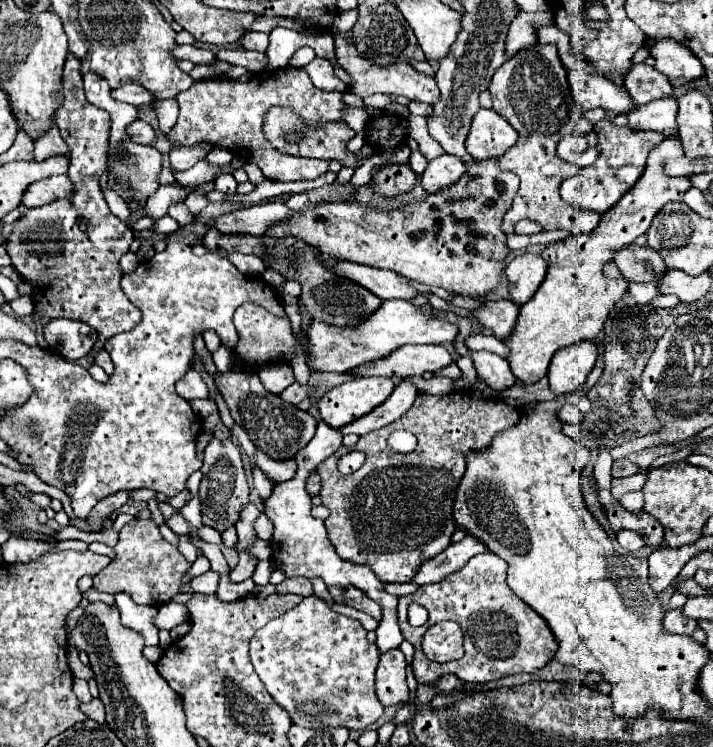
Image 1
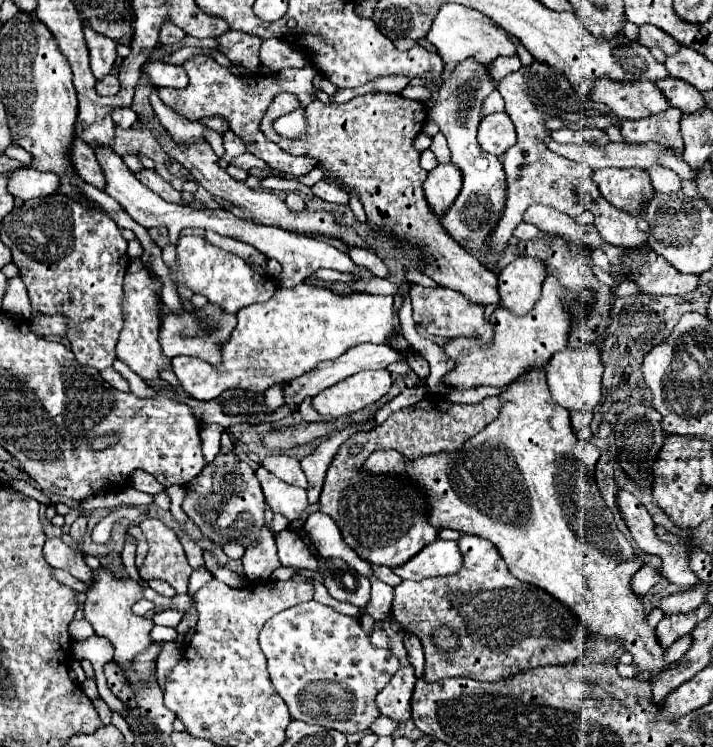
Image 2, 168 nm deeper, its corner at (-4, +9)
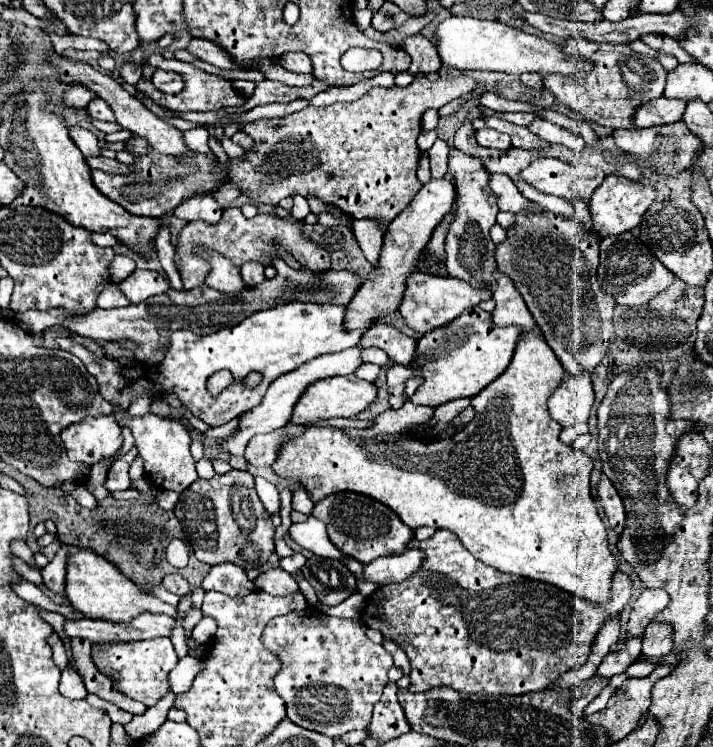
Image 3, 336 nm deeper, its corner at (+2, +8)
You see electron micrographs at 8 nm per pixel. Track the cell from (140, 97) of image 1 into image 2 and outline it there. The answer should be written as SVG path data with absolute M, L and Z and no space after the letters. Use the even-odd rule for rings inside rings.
M107 76L97 80L97 92L103 96L115 96L119 92L119 80L115 76Z

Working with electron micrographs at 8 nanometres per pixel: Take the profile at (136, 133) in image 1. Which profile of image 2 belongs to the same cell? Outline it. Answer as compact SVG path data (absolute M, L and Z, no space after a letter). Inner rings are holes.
M119 108L119 110L115 110L115 114L111 114L111 118L121 128L131 128L139 120L139 116L133 108Z

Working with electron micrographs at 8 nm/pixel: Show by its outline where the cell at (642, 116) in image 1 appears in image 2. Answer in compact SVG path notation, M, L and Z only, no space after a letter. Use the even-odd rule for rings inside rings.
M669 108L657 116L649 116L641 120L623 120L621 132L629 144L655 142L661 146L669 146L675 152L683 152L679 122L681 122L681 110Z

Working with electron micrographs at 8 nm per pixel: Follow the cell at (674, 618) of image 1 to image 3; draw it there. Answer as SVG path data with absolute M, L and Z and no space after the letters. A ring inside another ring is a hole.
M649 623L643 633L643 655L663 657L673 649L673 627L669 623Z

